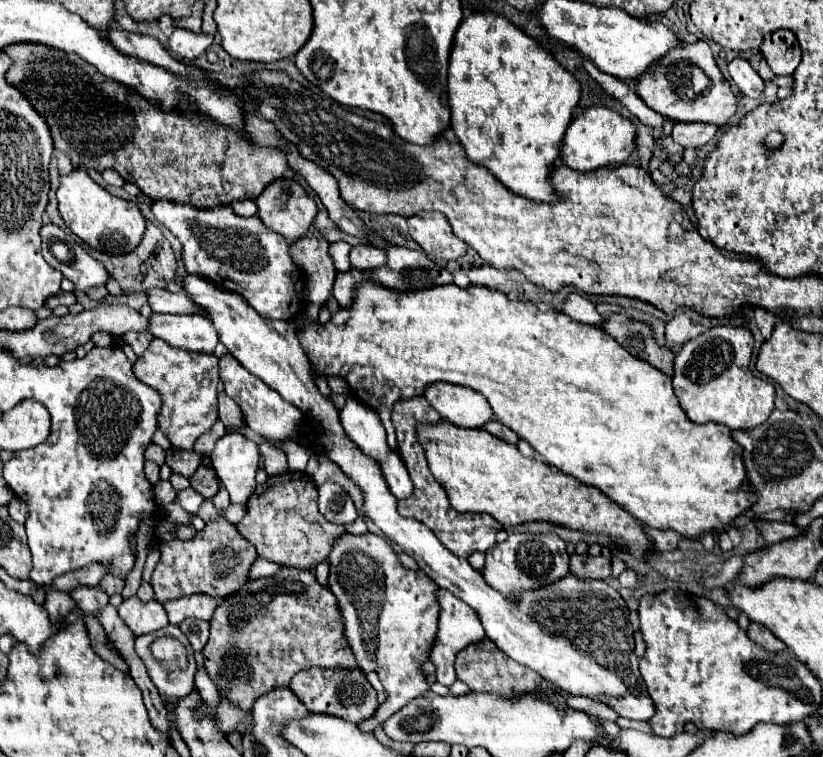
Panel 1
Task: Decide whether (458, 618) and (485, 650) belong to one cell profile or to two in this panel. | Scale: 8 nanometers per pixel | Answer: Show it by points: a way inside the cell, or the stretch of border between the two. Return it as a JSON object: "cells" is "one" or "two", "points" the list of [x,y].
{"cells":"two","points":[[456,679],[454,663],[457,654],[469,644],[480,642],[486,637]]}

